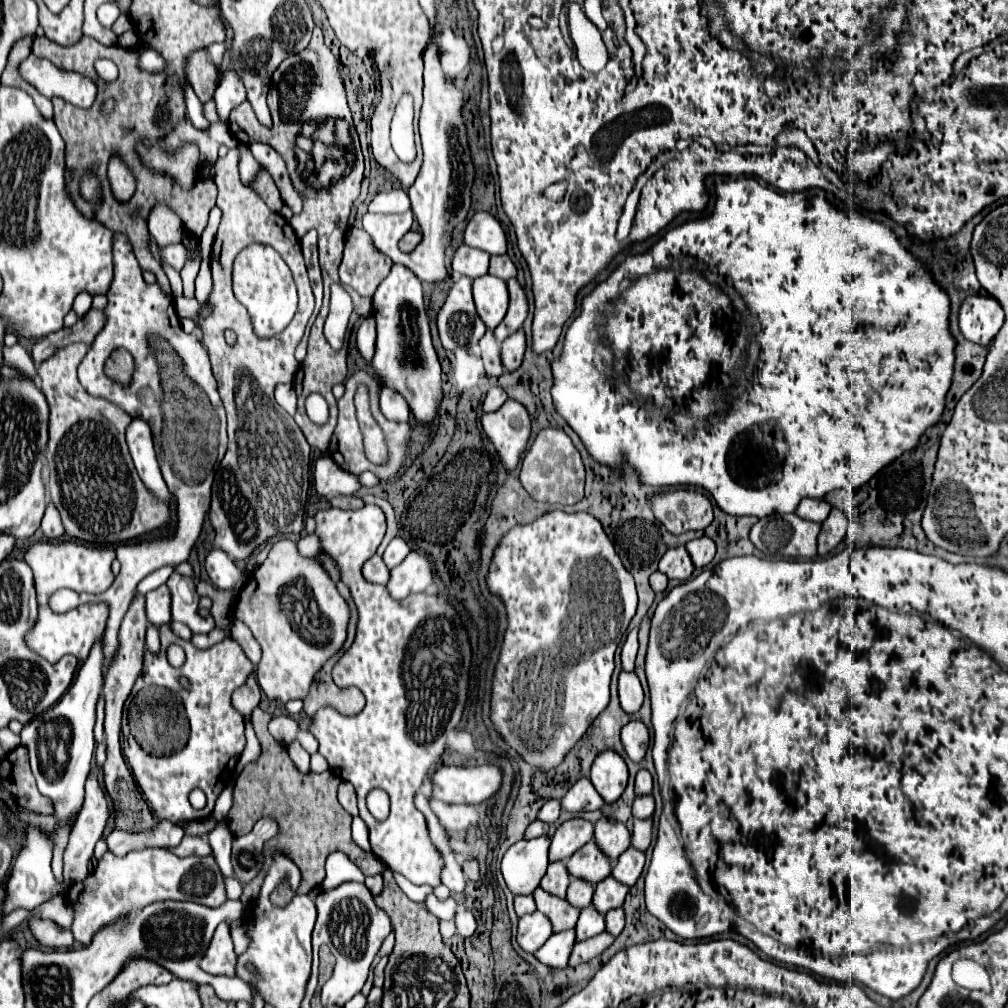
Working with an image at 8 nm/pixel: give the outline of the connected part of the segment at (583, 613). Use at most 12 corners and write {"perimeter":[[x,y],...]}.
{"perimeter":[[602,524],[496,548],[492,722],[550,770],[610,702],[636,586]]}

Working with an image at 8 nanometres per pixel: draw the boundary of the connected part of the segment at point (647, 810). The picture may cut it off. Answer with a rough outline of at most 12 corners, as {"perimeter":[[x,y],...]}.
{"perimeter":[[636,796],[634,818],[648,818],[654,812],[652,796]]}

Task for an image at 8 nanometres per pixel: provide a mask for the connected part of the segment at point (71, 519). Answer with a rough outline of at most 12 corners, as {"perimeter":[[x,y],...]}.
{"perimeter":[[70,344],[36,372],[48,490],[70,538],[104,546],[166,524]]}

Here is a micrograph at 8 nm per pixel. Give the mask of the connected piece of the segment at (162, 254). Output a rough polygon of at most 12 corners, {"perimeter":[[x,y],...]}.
{"perimeter":[[152,242],[156,260],[168,260],[176,270],[182,270],[192,260],[192,250],[182,244],[172,244],[164,250]]}

